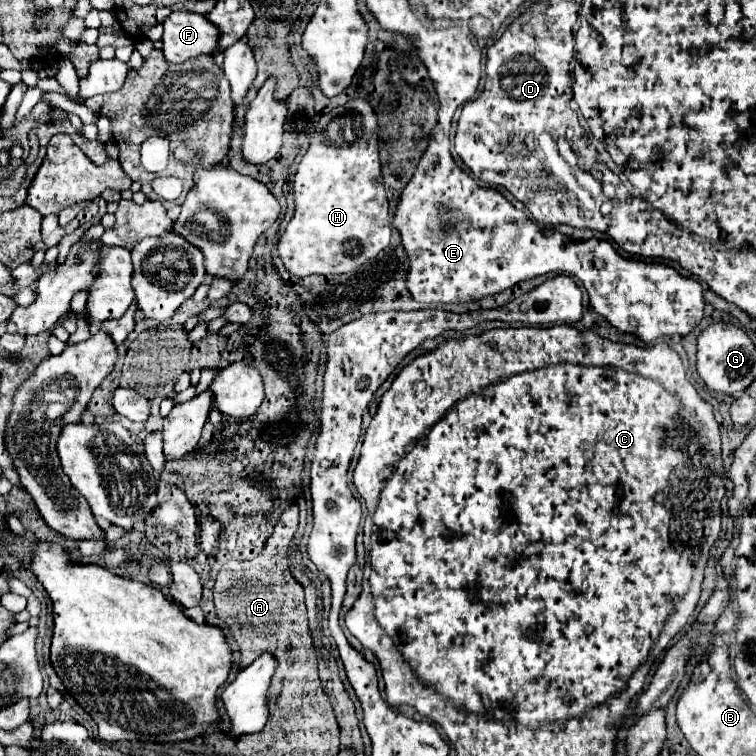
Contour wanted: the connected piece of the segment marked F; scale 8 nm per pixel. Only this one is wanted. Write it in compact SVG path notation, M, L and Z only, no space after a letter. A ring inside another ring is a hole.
M172 12L164 22L162 52L168 62L180 64L200 54L214 54L218 28L196 12Z

